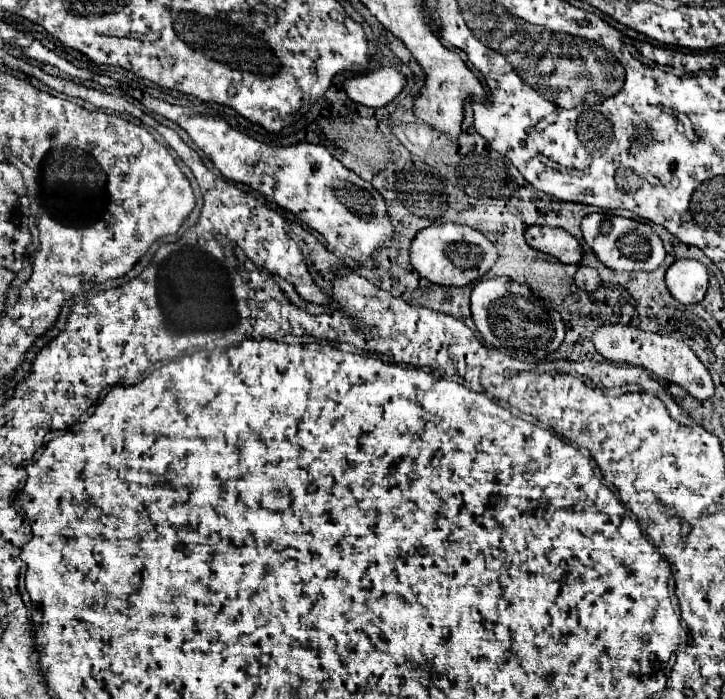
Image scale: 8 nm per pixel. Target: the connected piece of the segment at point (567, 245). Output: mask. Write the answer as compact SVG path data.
M528 226L524 236L534 250L550 254L558 258L562 264L580 264L582 260L582 248L578 240L562 228Z

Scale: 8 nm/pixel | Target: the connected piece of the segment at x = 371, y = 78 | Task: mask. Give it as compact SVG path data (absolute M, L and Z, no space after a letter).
M380 66L366 74L344 80L344 90L348 98L358 104L370 108L382 108L400 94L404 84L406 78L396 68Z

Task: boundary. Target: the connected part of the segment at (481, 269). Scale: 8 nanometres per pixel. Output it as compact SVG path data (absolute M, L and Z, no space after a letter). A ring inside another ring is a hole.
M440 224L428 226L416 234L416 240L410 246L410 262L414 270L440 286L466 286L480 280L496 262L496 246L478 230L458 224Z

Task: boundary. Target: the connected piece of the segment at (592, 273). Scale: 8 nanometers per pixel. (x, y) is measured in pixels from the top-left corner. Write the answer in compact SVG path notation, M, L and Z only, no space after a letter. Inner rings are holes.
M580 266L576 276L574 276L574 282L580 290L584 292L594 292L598 286L600 286L600 276L594 268L586 268L586 266Z

